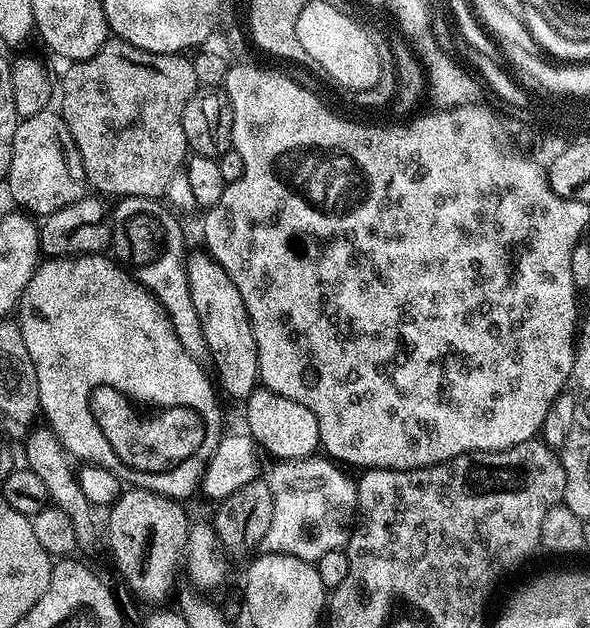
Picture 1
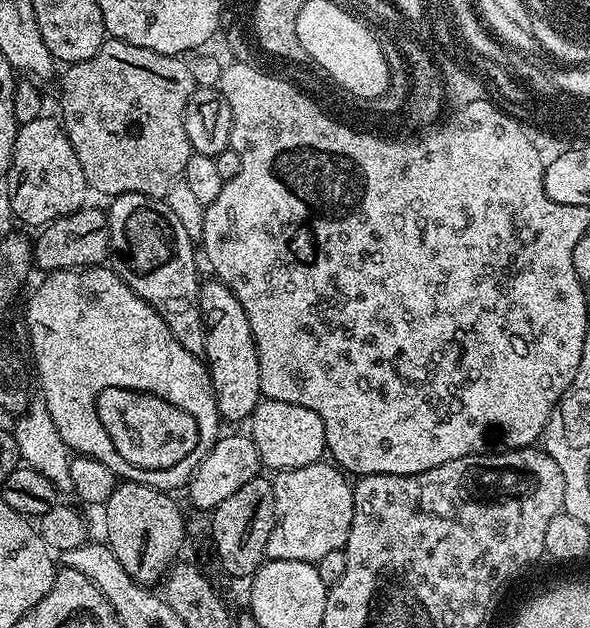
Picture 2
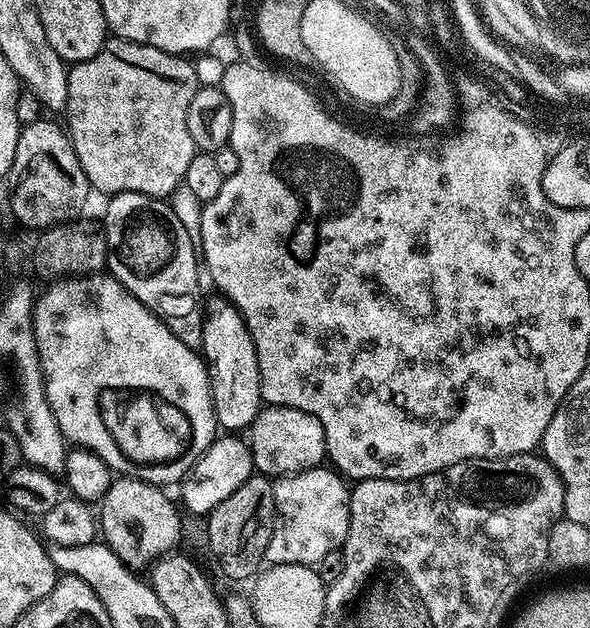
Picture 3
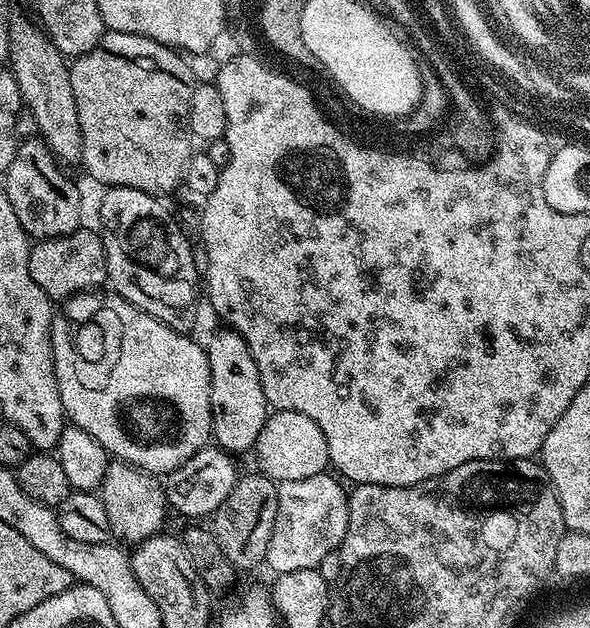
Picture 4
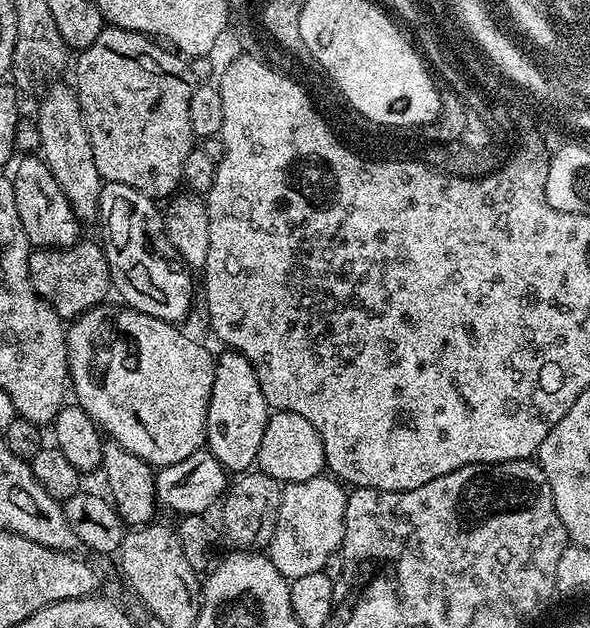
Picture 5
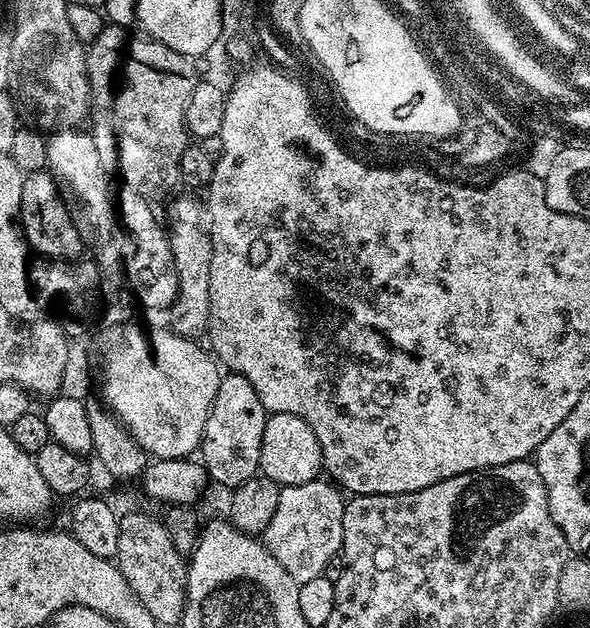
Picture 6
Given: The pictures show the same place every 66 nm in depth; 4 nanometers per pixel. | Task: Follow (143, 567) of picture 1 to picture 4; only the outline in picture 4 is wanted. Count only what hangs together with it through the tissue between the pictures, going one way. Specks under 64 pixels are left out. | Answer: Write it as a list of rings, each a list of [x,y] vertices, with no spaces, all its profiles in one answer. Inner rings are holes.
[[[113,459],[106,470],[106,478],[98,489],[100,500],[106,506],[113,537],[125,540],[128,546],[143,544],[161,531],[164,519],[170,516],[164,485],[153,473],[135,468],[123,460]]]

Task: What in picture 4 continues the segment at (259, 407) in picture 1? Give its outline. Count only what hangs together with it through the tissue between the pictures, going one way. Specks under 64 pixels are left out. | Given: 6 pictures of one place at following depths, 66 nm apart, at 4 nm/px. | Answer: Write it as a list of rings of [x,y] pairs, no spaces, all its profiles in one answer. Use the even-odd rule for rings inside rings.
[[[294,410],[269,411],[266,422],[262,426],[262,434],[258,434],[256,439],[255,456],[256,464],[260,467],[257,469],[277,482],[314,478],[314,474],[325,471],[329,467],[326,438],[322,430],[318,430],[318,422]]]

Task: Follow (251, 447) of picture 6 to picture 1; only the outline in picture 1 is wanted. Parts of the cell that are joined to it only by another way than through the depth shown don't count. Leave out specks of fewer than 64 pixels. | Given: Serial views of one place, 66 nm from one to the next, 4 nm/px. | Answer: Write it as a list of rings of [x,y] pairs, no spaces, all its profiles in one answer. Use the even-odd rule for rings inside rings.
[[[189,251],[186,256],[185,272],[189,278],[190,296],[202,322],[202,334],[206,334],[206,346],[210,346],[211,365],[217,368],[215,379],[220,379],[219,387],[233,396],[237,402],[247,400],[258,386],[260,367],[258,350],[252,333],[252,323],[246,314],[246,302],[238,294],[238,286],[230,282],[230,274],[207,251]]]

